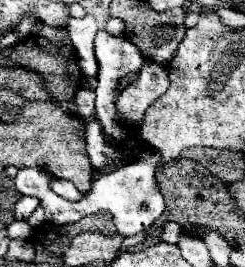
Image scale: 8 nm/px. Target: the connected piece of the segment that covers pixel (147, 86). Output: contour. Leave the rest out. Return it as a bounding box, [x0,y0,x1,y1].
[117,60,169,124]

